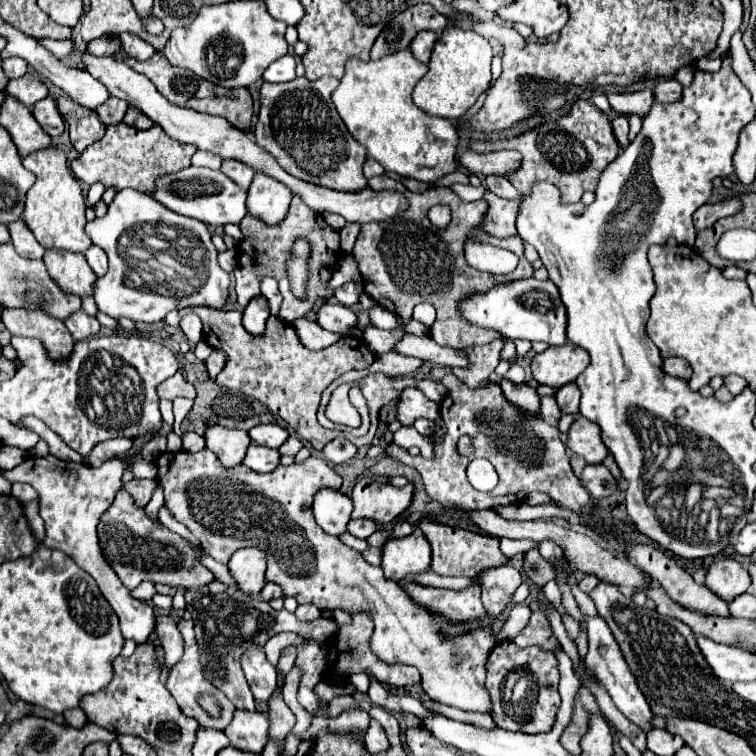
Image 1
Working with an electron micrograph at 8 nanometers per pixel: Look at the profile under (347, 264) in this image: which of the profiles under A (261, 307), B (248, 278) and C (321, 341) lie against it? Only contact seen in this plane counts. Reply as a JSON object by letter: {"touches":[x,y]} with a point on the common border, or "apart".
{"A":"apart","B":{"touches":[333,272]},"C":"apart"}

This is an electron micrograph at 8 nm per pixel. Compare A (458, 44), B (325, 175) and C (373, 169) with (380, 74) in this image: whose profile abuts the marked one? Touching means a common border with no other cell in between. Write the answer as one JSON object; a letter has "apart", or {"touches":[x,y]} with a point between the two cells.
{"A":{"touches":[423,109]},"B":{"touches":[343,120]},"C":{"touches":[378,162]}}

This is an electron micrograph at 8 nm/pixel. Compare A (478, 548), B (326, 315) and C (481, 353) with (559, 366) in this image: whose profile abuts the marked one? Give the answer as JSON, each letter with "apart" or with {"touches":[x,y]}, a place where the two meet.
{"A":"apart","B":"apart","C":"apart"}

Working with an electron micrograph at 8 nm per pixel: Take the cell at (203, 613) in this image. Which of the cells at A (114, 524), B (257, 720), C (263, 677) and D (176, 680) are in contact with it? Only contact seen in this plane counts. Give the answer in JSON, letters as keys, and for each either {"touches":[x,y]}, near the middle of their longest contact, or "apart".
{"A":{"touches":[197,586]},"B":{"touches":[247,710]},"C":{"touches":[244,673]},"D":{"touches":[203,670]}}

